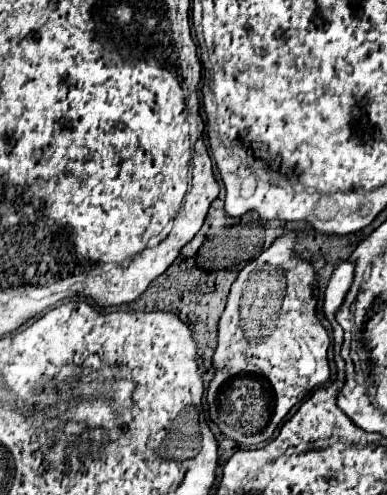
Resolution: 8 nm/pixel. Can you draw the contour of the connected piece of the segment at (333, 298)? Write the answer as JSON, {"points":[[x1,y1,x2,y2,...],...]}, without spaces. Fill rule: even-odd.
{"points":[[343,261,343,263,339,263,335,267,335,271,333,271,333,275,331,275,329,283,327,283,325,301,323,301,323,313,325,313,325,319,331,323,333,333,341,331,341,327,335,321,335,311,343,303,351,281,353,281,353,263]]}

